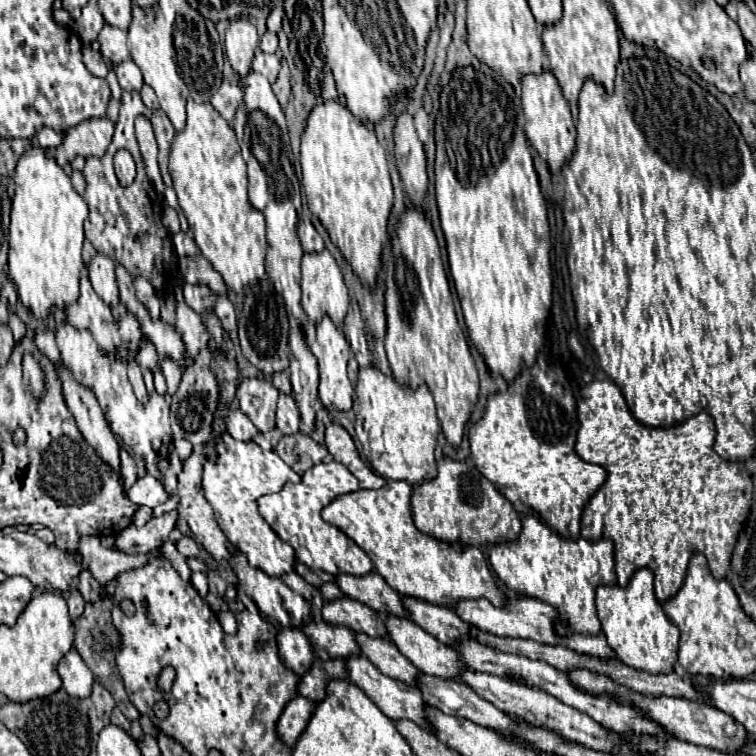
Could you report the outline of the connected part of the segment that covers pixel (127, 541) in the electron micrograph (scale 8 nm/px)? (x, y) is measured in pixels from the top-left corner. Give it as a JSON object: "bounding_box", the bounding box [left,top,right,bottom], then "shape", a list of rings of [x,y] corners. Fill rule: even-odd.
{"bounding_box":[116,513,178,553],"shape":[[[162,513],[152,515],[152,519],[144,527],[130,525],[116,535],[116,547],[122,553],[150,553],[160,549],[170,531],[175,528],[178,513]]]}

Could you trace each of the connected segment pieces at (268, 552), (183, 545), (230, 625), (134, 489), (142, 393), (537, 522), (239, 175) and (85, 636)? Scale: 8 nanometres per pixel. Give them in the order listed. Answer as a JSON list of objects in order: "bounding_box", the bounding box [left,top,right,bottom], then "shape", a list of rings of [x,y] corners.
[{"bounding_box":[202,433,300,577],"shape":[[[226,433],[224,443],[226,443],[226,453],[220,455],[216,463],[206,461],[204,477],[202,477],[204,497],[212,505],[220,529],[230,539],[230,543],[238,547],[242,555],[246,555],[250,567],[258,567],[266,575],[274,575],[274,577],[292,573],[296,565],[296,553],[264,521],[256,501],[266,493],[278,493],[288,481],[300,483],[300,475],[292,467],[288,467],[274,451],[266,451],[264,455],[264,451],[254,441],[240,443]]]},{"bounding_box":[176,537,198,557],"shape":[[[182,537],[178,543],[176,543],[176,549],[180,555],[184,557],[198,557],[198,545],[194,543],[192,537]]]},{"bounding_box":[218,610,238,635],"shape":[[[229,610],[220,611],[218,613],[218,620],[226,634],[228,635],[236,634],[238,630],[238,625],[236,618],[231,611]]]},{"bounding_box":[128,475,168,509],"shape":[[[146,475],[146,477],[140,477],[128,489],[128,497],[136,505],[146,505],[146,507],[152,507],[154,509],[154,507],[162,505],[168,499],[168,493],[166,493],[164,485],[158,479]]]},{"bounding_box":[128,363,148,405],"shape":[[[130,363],[130,365],[128,365],[128,377],[130,377],[130,383],[132,383],[132,387],[134,387],[134,393],[136,393],[138,401],[140,401],[142,405],[146,405],[148,393],[146,393],[146,387],[144,387],[142,373],[140,373],[140,367],[138,367],[138,363]]]},{"bounding_box":[490,513,616,633],"shape":[[[528,513],[522,517],[522,531],[516,541],[498,541],[490,545],[490,565],[508,589],[552,605],[560,617],[560,625],[556,627],[558,633],[600,633],[594,605],[596,587],[616,583],[614,543],[610,539],[588,541],[580,537],[570,541],[560,537],[536,513]]]},{"bounding_box":[168,99,268,293],"shape":[[[188,99],[186,127],[174,137],[168,169],[194,241],[210,265],[222,275],[226,287],[240,293],[244,287],[264,279],[264,257],[268,249],[264,217],[248,205],[246,165],[240,159],[236,135],[210,103],[198,105]]]},{"bounding_box":[74,597,140,719],"shape":[[[106,597],[106,599],[100,599],[96,603],[88,603],[82,617],[74,621],[74,627],[76,627],[76,637],[74,637],[74,649],[82,655],[82,659],[86,661],[86,665],[92,669],[94,677],[98,683],[102,683],[114,697],[116,701],[116,707],[130,719],[140,719],[140,713],[138,709],[130,703],[126,691],[124,691],[124,685],[122,685],[122,679],[120,679],[120,673],[118,673],[118,667],[116,667],[116,661],[114,661],[114,653],[118,649],[118,631],[116,627],[112,625],[112,617],[110,617],[110,609],[112,609],[112,599]]]}]

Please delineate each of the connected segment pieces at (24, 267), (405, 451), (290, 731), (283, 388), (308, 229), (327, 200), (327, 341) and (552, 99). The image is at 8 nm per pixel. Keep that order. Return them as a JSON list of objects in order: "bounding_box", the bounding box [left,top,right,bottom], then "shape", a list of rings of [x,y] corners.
[{"bounding_box":[10,147,88,317],"shape":[[[30,147],[16,163],[14,169],[14,197],[10,213],[10,277],[18,287],[22,303],[36,315],[46,317],[52,305],[64,309],[64,305],[78,299],[78,279],[84,267],[82,247],[84,243],[84,219],[88,205],[74,191],[70,177],[46,153],[44,147]]]},{"bounding_box":[356,367,438,485],"shape":[[[360,367],[356,381],[356,397],[360,403],[360,411],[356,417],[356,425],[360,425],[364,433],[366,459],[374,467],[378,475],[386,471],[386,479],[404,479],[412,485],[424,483],[436,475],[436,435],[438,435],[438,419],[434,397],[426,385],[416,389],[398,383],[392,375],[384,375],[376,367]]]},{"bounding_box":[278,695,314,747],"shape":[[[298,695],[286,705],[278,721],[278,735],[286,745],[294,747],[294,743],[298,741],[298,735],[306,731],[306,723],[310,723],[310,711],[314,711],[314,701],[302,699],[302,695]]]},{"bounding_box":[272,373,292,395],"shape":[[[276,373],[276,375],[272,377],[272,383],[274,383],[274,387],[276,387],[280,393],[284,393],[284,395],[290,395],[290,393],[292,393],[288,373]]]},{"bounding_box":[298,219,325,252],"shape":[[[300,219],[298,225],[298,237],[305,252],[321,252],[325,248],[324,241],[314,226],[309,221]]]},{"bounding_box":[300,97,392,287],"shape":[[[342,97],[322,101],[320,105],[312,107],[306,119],[300,145],[300,165],[302,165],[302,187],[310,211],[320,219],[332,243],[342,251],[342,255],[358,273],[362,283],[374,287],[376,273],[380,269],[380,253],[384,249],[384,243],[388,241],[388,215],[392,207],[392,183],[388,173],[388,161],[382,145],[376,139],[374,129],[360,123],[352,115],[352,111],[346,109]]]},{"bounding_box":[310,317,354,411],"shape":[[[324,317],[318,325],[316,325],[316,337],[310,345],[314,357],[318,359],[318,367],[320,367],[320,391],[318,391],[318,399],[322,401],[322,405],[328,411],[350,411],[352,409],[352,395],[354,395],[354,387],[346,375],[346,365],[348,359],[352,357],[350,345],[346,343],[344,335],[336,329],[336,325]]]},{"bounding_box":[522,67,576,169],"shape":[[[544,67],[538,75],[522,77],[522,113],[524,113],[524,131],[532,147],[546,159],[550,169],[560,169],[574,151],[576,127],[570,113],[570,103],[562,95],[562,87],[554,77],[550,67]]]}]

